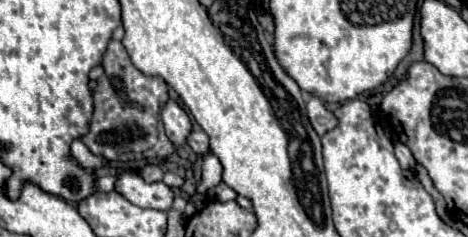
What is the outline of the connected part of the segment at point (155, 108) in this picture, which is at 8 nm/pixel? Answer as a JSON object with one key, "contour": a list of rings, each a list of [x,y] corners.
{"contour":[[[111,40],[103,56],[103,76],[93,90],[93,118],[89,132],[81,142],[95,154],[107,160],[119,160],[123,154],[133,154],[139,160],[163,160],[175,152],[173,144],[163,134],[161,110],[169,100],[169,86],[163,78],[141,74],[129,60],[127,50],[119,40]]]}

